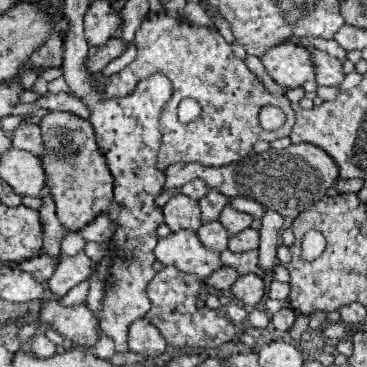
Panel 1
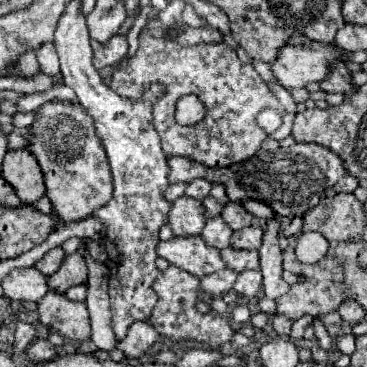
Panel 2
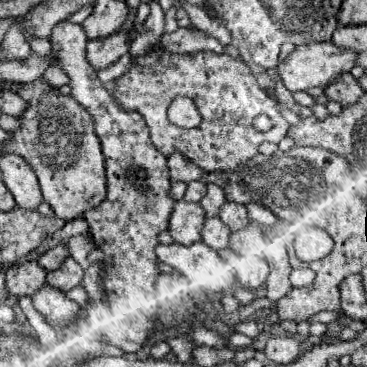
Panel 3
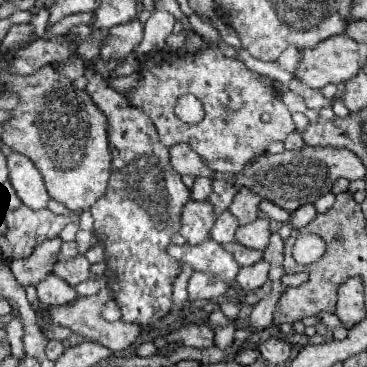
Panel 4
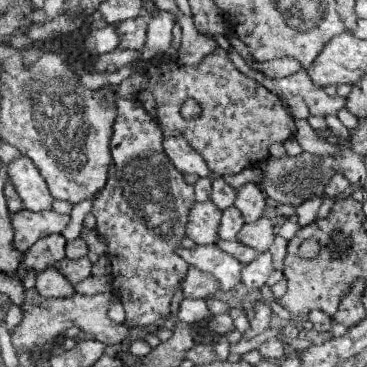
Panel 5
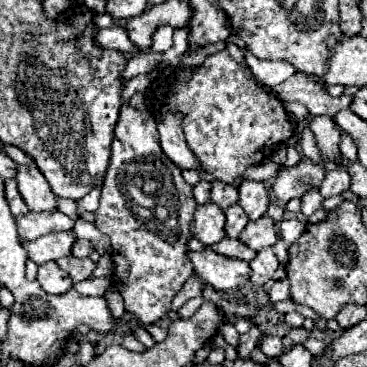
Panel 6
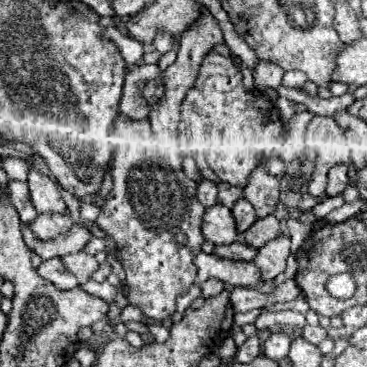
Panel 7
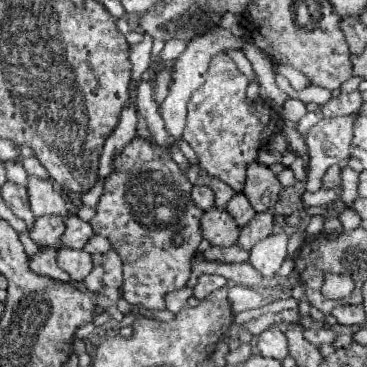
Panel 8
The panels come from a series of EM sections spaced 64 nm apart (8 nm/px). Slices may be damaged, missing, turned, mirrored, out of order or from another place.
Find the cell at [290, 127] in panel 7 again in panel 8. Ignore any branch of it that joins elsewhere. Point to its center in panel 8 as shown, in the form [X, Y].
[311, 119]

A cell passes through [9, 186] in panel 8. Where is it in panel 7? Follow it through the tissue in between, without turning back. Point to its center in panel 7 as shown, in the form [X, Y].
[17, 191]

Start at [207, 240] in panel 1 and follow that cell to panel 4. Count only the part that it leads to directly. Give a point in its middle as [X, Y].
[226, 227]

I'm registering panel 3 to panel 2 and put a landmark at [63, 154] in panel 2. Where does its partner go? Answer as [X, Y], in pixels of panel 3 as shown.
[58, 157]

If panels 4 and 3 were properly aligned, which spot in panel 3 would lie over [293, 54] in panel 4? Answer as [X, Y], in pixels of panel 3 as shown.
[288, 57]

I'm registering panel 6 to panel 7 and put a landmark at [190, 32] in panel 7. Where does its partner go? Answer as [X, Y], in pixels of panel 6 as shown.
[195, 32]

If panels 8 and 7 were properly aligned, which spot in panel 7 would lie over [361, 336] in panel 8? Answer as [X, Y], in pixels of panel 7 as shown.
[366, 336]

